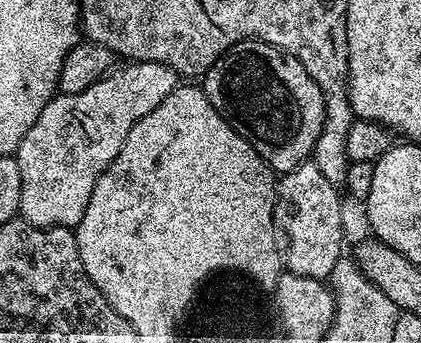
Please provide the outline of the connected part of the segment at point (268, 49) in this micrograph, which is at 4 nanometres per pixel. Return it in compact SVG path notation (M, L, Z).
M237 40L205 73L201 87L213 107L234 126L237 134L249 141L253 150L261 154L261 158L265 158L272 172L282 174L312 159L323 125L325 100L321 94L321 86L317 86L317 82L309 78L305 66L301 66L297 58L260 40Z

